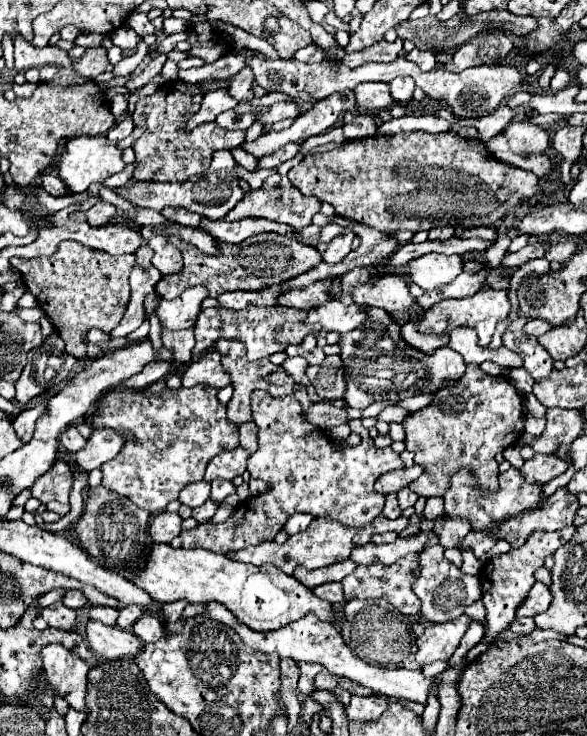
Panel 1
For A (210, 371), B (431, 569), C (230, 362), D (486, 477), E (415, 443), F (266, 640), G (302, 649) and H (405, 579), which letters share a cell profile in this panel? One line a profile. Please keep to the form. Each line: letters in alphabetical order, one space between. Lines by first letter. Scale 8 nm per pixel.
A
B
C
D E
F G
H

